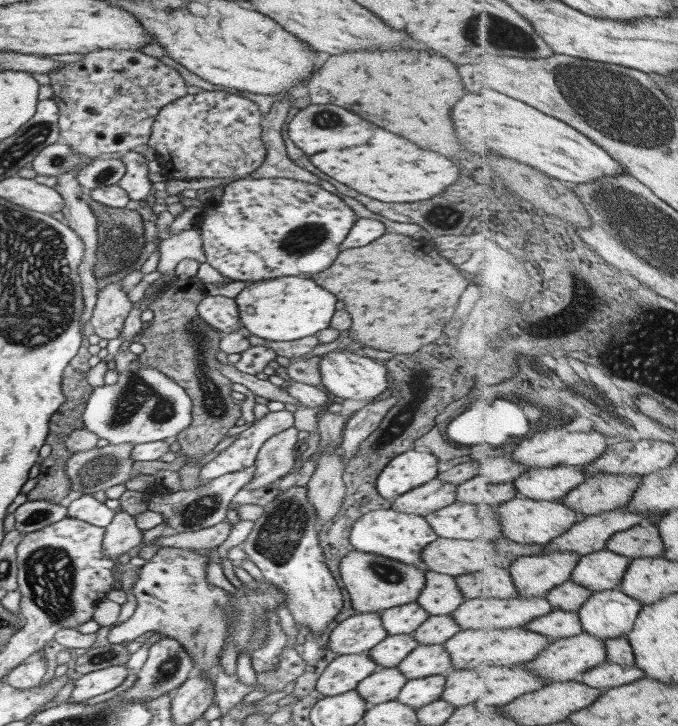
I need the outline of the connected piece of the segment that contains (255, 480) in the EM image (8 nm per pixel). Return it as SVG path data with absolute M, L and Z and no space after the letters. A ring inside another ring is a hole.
M289 427L285 430L281 430L279 434L273 434L271 438L264 440L257 450L255 456L255 475L251 478L251 481L244 487L245 490L255 490L263 488L273 481L281 479L288 473L292 474L298 466L297 455L293 452L293 446L297 442L298 430Z

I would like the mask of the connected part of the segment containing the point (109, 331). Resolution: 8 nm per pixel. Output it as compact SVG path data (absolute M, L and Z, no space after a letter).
M117 282L107 284L97 292L89 322L99 338L111 340L119 336L132 304L125 294Z

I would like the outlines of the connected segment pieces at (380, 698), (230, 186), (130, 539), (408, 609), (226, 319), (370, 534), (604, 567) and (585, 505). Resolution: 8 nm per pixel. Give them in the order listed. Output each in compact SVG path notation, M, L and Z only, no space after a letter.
M382 667L359 681L354 689L363 701L373 706L395 699L405 683L405 676L397 667Z
M245 176L226 184L219 201L198 210L193 229L201 235L201 249L211 268L231 281L255 283L325 270L357 219L339 196L318 184Z
M120 511L113 516L104 529L102 551L108 558L117 562L119 555L127 553L143 540L141 530L135 526L134 517L127 512Z
M415 601L387 608L379 614L386 635L411 634L428 618L424 608Z
M206 296L197 303L197 315L207 323L207 326L229 334L242 326L239 323L238 308L233 298L225 296Z
M375 510L363 514L361 518L352 525L348 542L353 550L383 556L390 560L397 560L402 564L413 565L423 572L427 572L423 560L421 560L422 549L438 538L431 526L427 524L424 517L415 514L396 512L395 510Z
M608 549L581 557L572 575L573 581L591 592L620 588L633 559Z
M597 473L594 478L587 478L587 481L575 488L562 502L571 509L585 514L586 517L598 516L601 512L627 507L644 478Z

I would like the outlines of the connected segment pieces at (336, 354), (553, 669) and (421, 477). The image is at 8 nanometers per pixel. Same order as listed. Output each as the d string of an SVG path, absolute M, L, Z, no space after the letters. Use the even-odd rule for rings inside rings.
M345 348L322 354L318 362L318 369L321 384L325 386L325 390L345 400L371 402L371 398L390 387L390 379L385 365L363 354L350 352Z
M590 632L583 633L566 639L559 639L551 642L550 645L543 650L538 658L529 661L523 667L533 671L535 675L545 678L546 682L565 682L579 680L583 674L590 671L591 668L599 666L599 664L607 661L606 641L591 635Z
M414 449L399 453L382 469L375 481L376 490L383 499L397 497L435 478L437 457Z

